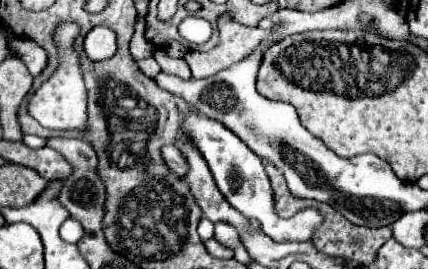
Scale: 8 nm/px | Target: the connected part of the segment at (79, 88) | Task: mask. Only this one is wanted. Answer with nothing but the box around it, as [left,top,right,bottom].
[29,23,87,131]

